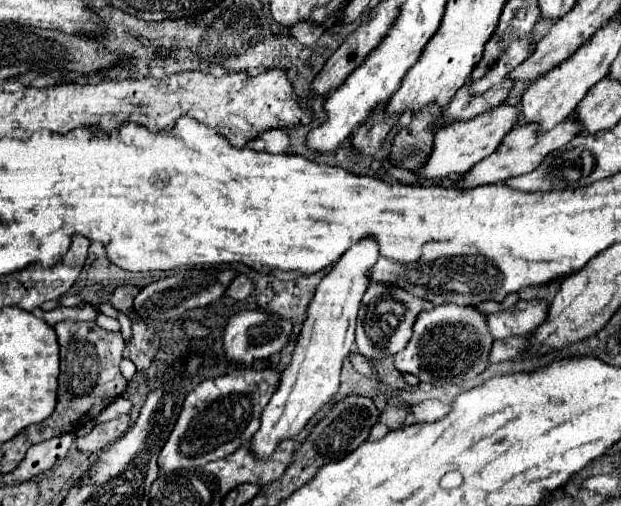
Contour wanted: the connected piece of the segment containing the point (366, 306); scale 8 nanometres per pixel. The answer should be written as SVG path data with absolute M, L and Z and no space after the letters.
M372 283L362 297L360 311L358 311L358 321L356 321L358 351L366 359L382 359L388 355L388 351L386 351L388 341L392 341L392 339L404 341L404 345L406 345L412 335L412 325L414 325L418 313L422 311L422 305L424 305L424 299L412 297L410 293L406 293L402 289Z

